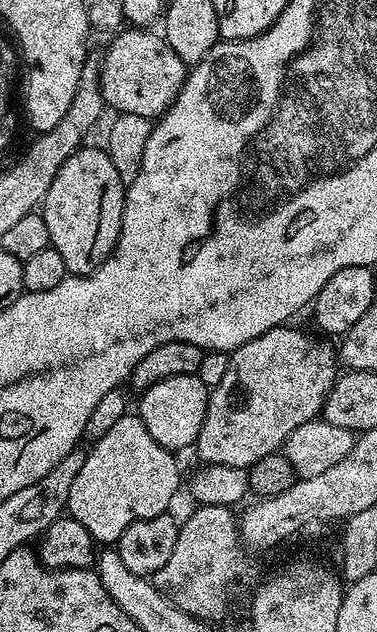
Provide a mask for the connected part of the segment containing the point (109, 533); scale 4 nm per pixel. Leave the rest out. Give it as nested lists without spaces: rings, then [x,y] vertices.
[[[137,414],[119,418],[119,422],[115,422],[115,426],[111,426],[111,430],[107,430],[92,447],[71,483],[67,512],[87,526],[94,540],[113,546],[131,522],[164,516],[170,511],[169,503],[176,498],[177,487],[181,484],[181,468],[173,457],[176,455],[151,438]]]

